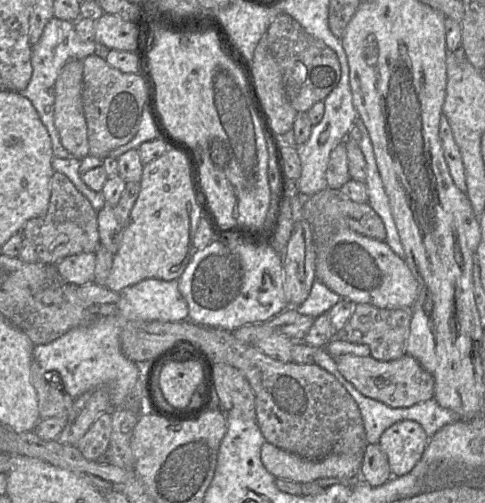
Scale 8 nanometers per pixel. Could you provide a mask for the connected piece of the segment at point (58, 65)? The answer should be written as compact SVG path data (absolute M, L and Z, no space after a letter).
M53 17L44 27L39 41L31 47L32 76L27 87L19 92L31 101L41 122L48 130L54 156L62 159L74 158L63 147L59 132L54 124L55 82L62 67L72 60L84 60L89 55L105 59L110 49L95 41L81 41L74 28L75 22Z

